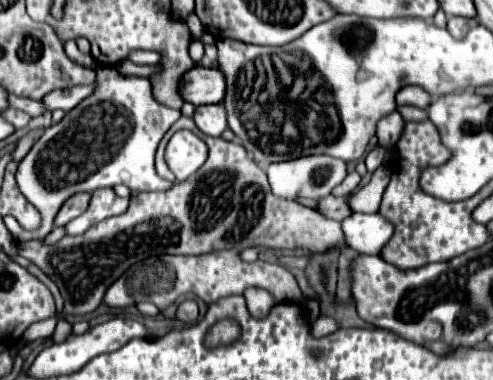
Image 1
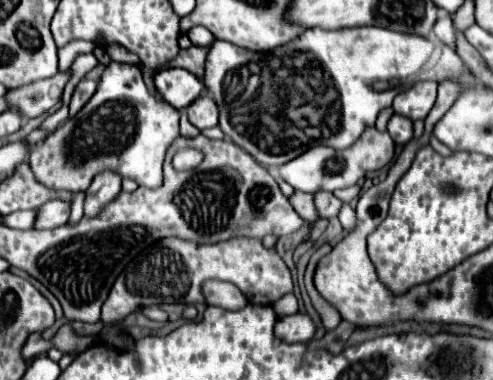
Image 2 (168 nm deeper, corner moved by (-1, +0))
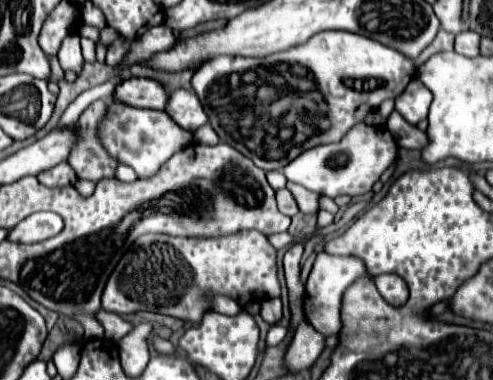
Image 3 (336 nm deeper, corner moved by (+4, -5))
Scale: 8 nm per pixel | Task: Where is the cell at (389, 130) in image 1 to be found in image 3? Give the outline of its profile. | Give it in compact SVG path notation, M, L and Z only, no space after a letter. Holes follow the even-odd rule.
M393 111L387 119L387 129L391 131L391 135L395 137L399 147L405 149L423 149L429 143L429 137L425 131L421 131L419 127L407 123L397 111Z

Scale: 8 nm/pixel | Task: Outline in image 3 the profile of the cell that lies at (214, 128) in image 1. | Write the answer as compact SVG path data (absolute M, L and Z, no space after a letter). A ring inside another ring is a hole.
M175 89L169 93L169 101L165 113L175 119L183 129L197 131L201 125L207 123L207 115L193 91Z

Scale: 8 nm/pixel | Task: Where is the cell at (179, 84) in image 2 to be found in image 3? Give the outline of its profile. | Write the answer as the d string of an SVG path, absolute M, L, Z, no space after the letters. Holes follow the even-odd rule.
M131 77L115 87L113 97L117 101L123 101L125 105L139 107L139 109L163 109L167 105L169 93L163 89L161 83L153 79Z

